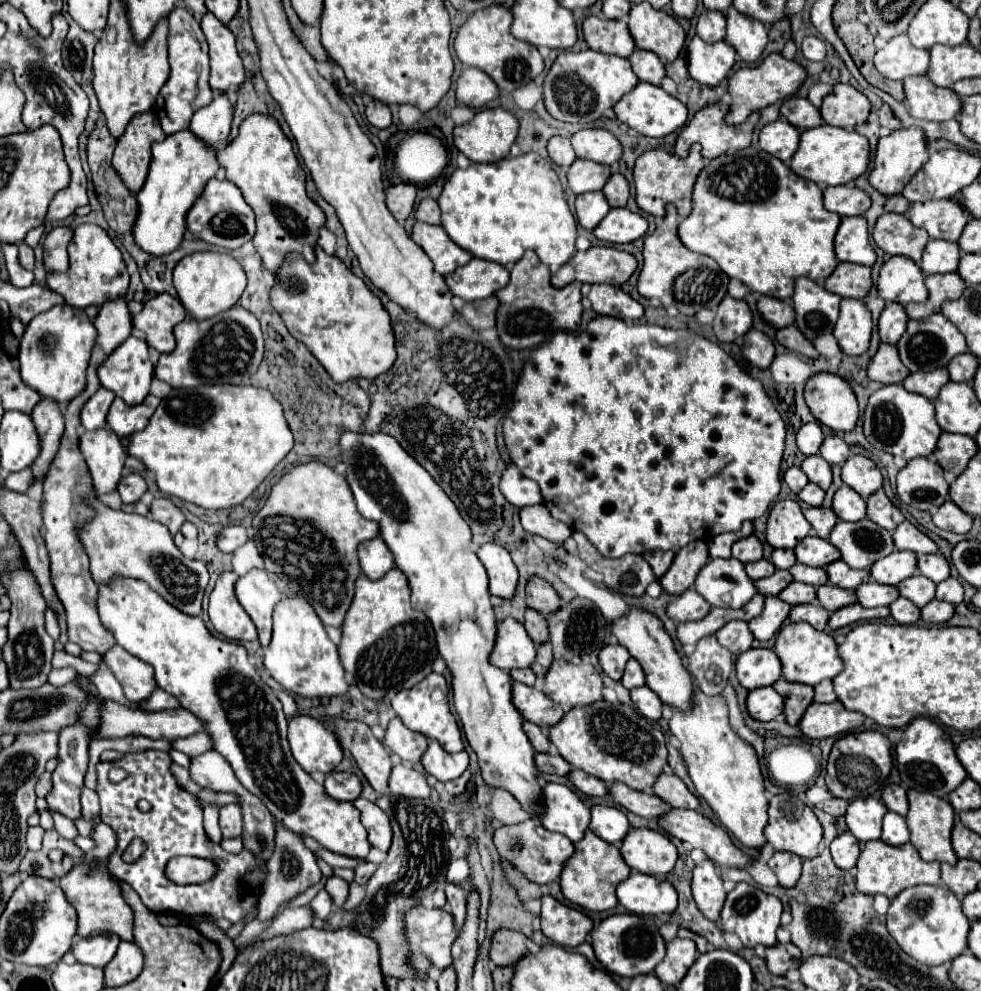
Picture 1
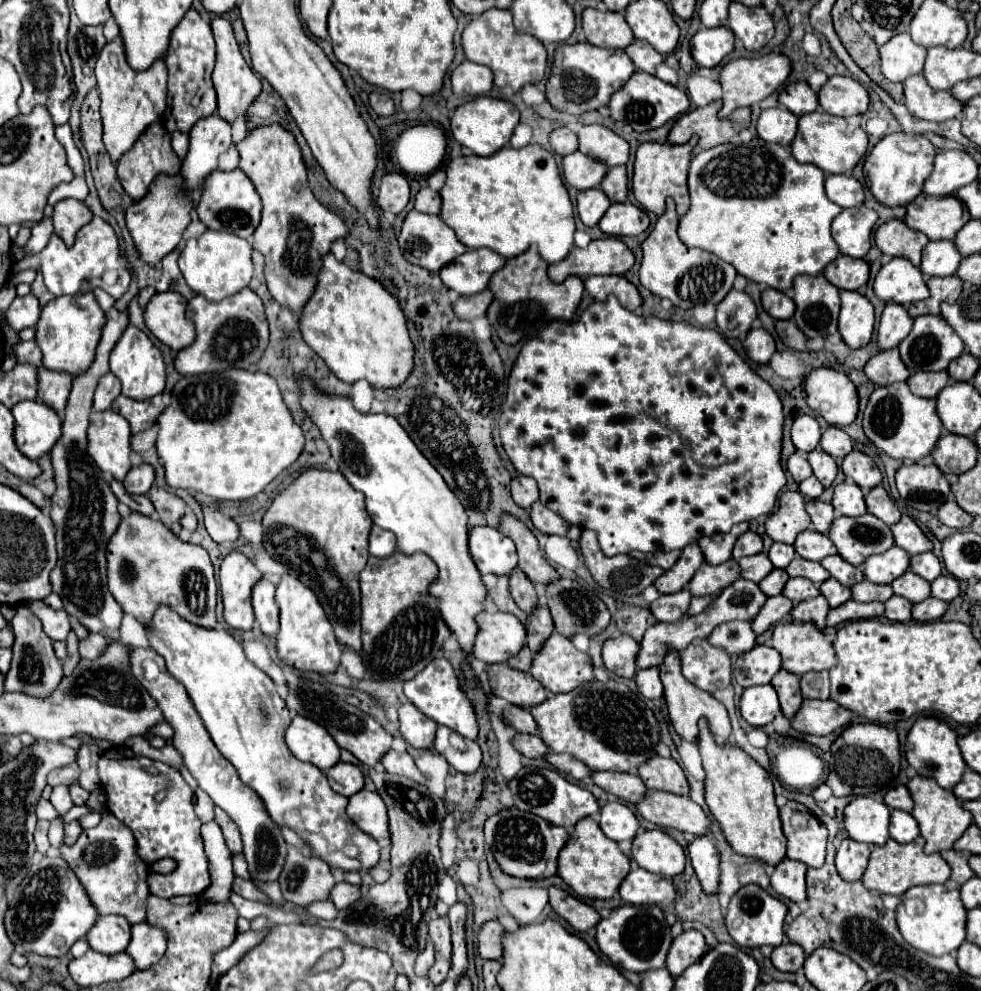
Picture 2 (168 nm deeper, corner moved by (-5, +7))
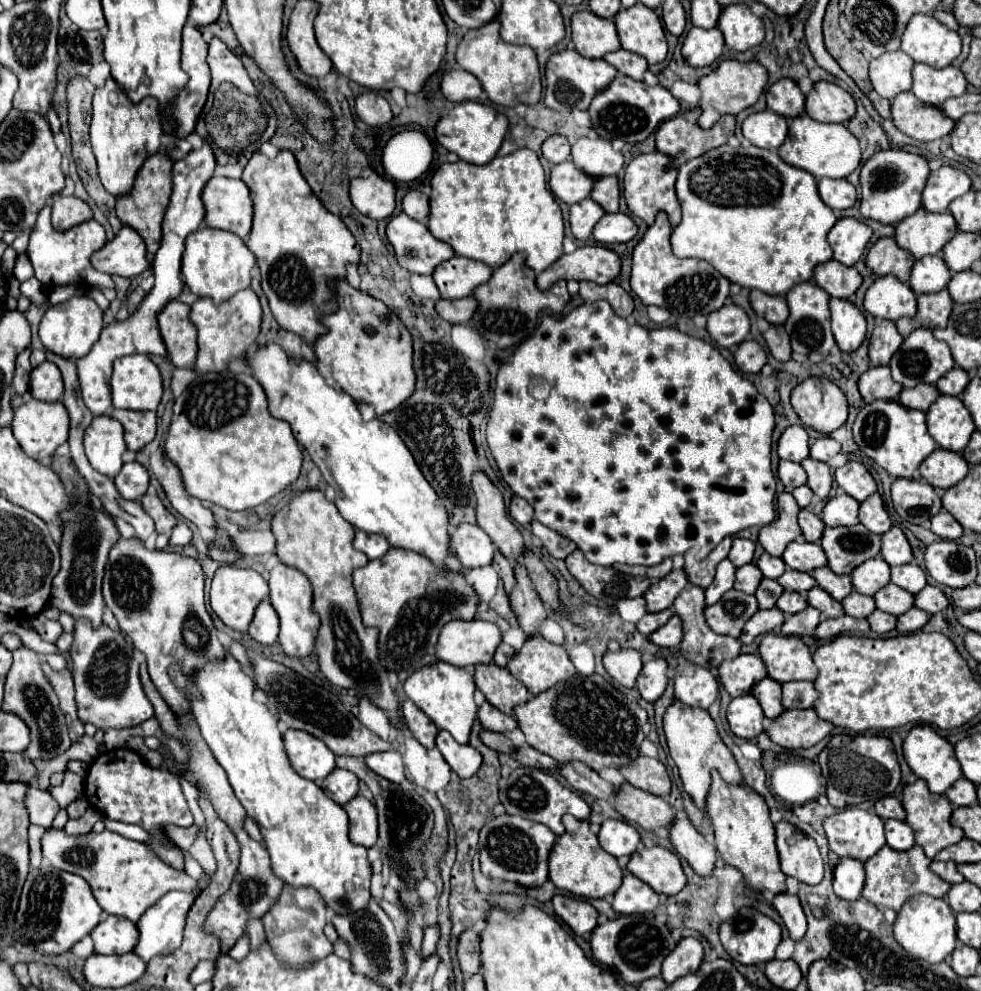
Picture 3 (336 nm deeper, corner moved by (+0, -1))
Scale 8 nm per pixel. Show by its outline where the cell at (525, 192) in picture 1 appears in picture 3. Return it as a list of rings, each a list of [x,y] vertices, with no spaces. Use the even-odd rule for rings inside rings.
[[[515,150],[509,156],[495,156],[489,164],[477,166],[469,162],[441,164],[439,170],[431,178],[431,212],[429,212],[429,232],[447,242],[455,254],[485,262],[487,266],[505,264],[511,254],[523,252],[527,266],[535,272],[543,272],[563,254],[563,216],[561,208],[555,202],[553,194],[545,184],[545,172],[539,162],[539,156],[533,150]]]

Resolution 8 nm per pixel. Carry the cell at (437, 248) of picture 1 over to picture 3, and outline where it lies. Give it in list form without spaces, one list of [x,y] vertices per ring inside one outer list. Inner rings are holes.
[[[403,212],[389,220],[387,238],[401,268],[415,274],[433,274],[435,266],[455,254],[453,248],[437,240],[423,222],[417,222]]]

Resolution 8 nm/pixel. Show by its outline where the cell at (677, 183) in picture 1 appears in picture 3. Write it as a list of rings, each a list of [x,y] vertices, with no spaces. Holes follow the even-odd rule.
[[[651,152],[651,154],[641,154],[637,158],[633,158],[629,162],[629,166],[625,168],[625,178],[623,178],[623,196],[627,200],[627,208],[633,216],[645,220],[649,226],[655,220],[655,214],[665,210],[669,216],[671,226],[679,225],[681,222],[681,206],[679,200],[675,196],[675,178],[677,178],[677,170],[669,168],[671,158],[661,154],[661,152]]]

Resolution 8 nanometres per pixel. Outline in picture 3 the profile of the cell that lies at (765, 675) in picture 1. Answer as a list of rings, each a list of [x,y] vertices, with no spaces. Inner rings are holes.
[[[741,654],[719,666],[719,682],[731,698],[747,694],[759,680],[767,676],[765,664],[757,654]]]

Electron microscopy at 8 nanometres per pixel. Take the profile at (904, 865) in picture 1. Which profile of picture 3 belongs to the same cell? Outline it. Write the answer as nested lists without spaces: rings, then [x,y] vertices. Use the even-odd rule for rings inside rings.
[[[917,844],[907,850],[907,852],[897,852],[891,850],[889,846],[883,846],[871,860],[865,862],[865,872],[867,872],[867,880],[865,880],[865,888],[863,888],[863,898],[869,900],[871,904],[875,904],[877,908],[891,908],[895,912],[899,912],[903,908],[903,904],[915,896],[915,894],[931,894],[935,898],[941,898],[949,892],[949,884],[945,880],[941,880],[939,876],[935,876],[929,870],[931,860],[925,856],[923,848],[919,848]]]

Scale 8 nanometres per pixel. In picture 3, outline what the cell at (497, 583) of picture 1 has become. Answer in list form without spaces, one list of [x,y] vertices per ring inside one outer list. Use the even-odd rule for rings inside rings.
[[[459,524],[451,534],[451,552],[463,568],[479,568],[491,564],[495,546],[479,526]]]

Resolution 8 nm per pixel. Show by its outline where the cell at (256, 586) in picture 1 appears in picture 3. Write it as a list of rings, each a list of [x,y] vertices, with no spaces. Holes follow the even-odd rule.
[[[263,600],[257,606],[255,618],[249,626],[249,634],[251,638],[255,638],[259,644],[275,644],[277,636],[279,636],[279,618],[277,612],[273,610],[273,606],[269,604],[269,600]]]

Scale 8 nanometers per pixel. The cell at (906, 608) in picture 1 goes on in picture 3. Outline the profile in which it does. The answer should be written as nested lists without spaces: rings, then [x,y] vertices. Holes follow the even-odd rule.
[[[875,610],[875,612],[867,618],[867,622],[869,622],[869,628],[871,628],[873,632],[877,632],[877,634],[887,634],[887,632],[891,632],[891,630],[895,628],[897,618],[891,616],[891,614],[887,614],[887,612]]]

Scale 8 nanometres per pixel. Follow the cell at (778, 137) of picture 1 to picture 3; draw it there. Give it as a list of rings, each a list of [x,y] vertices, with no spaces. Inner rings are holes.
[[[763,110],[749,114],[741,124],[741,130],[751,144],[767,150],[777,150],[787,138],[787,120],[773,110]]]

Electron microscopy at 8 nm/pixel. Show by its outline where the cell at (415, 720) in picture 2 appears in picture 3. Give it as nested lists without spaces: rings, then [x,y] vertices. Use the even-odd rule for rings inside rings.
[[[411,700],[403,702],[403,716],[407,720],[407,726],[411,730],[411,734],[427,748],[435,746],[435,738],[437,738],[437,726],[425,716],[423,710],[419,710],[415,704],[411,704]]]

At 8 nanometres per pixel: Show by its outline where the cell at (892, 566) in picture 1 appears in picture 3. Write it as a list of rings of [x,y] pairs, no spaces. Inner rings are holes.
[[[871,558],[863,564],[859,564],[853,572],[851,572],[851,582],[855,592],[865,594],[865,596],[873,596],[877,590],[881,590],[883,586],[889,584],[891,578],[891,568],[883,558]]]

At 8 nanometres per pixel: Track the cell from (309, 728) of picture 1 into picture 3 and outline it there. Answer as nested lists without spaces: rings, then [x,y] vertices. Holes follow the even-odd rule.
[[[285,730],[283,742],[291,768],[299,776],[321,782],[335,768],[335,754],[309,732]]]

